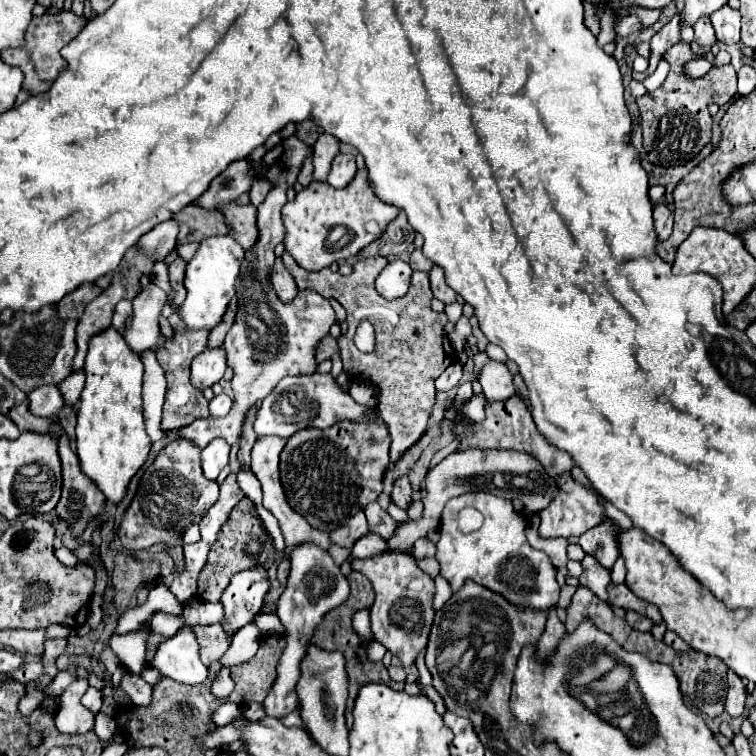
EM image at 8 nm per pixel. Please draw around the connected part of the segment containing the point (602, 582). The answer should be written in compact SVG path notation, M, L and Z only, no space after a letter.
M586 555L582 559L582 567L584 567L584 573L580 575L580 585L592 589L600 599L608 599L606 587L610 583L610 571L600 567L600 563L592 559L592 555Z

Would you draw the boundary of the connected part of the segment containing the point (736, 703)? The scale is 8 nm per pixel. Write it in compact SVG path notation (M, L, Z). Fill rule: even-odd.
M728 671L728 699L726 699L726 711L730 717L742 717L744 715L744 703L746 703L746 687L742 679Z

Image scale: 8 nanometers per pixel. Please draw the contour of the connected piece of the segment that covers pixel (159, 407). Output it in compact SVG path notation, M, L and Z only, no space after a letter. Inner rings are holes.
M152 349L142 351L140 357L144 361L144 367L146 367L142 387L146 431L152 437L152 441L160 441L164 437L164 431L160 428L160 423L167 391L167 381L162 367L156 361L156 353Z

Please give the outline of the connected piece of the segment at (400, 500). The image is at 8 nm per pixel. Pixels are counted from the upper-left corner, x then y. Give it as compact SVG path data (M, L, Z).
M402 475L400 479L394 481L394 485L392 485L392 499L402 509L406 509L410 505L410 501L412 501L412 487L410 487L410 481L408 481L406 475Z

